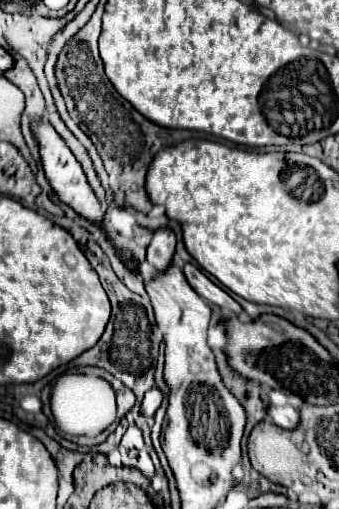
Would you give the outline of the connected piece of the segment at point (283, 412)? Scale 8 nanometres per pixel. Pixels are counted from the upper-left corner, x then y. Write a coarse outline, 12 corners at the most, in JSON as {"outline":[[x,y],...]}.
{"outline":[[269,406],[269,418],[285,430],[299,426],[291,406]]}

